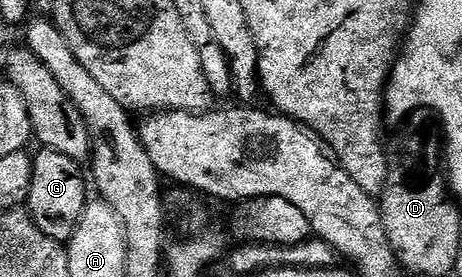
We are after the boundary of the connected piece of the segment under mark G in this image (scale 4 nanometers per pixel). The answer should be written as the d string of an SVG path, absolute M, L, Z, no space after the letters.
M41 148L36 153L33 163L33 183L30 187L26 208L42 232L50 239L66 243L74 235L84 209L90 200L90 185L81 162L66 159L66 155L58 155L58 151Z

